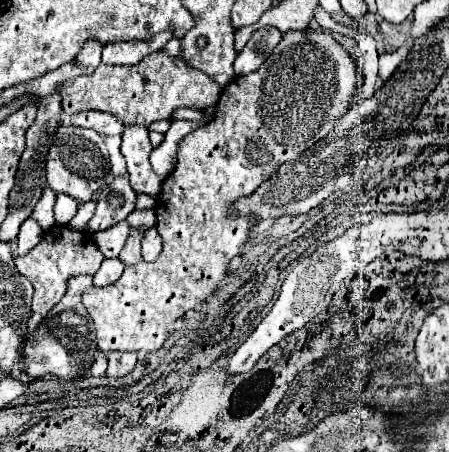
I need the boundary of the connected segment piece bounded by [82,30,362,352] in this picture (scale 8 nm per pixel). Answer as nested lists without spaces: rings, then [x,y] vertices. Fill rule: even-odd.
[[[292,30],[284,34],[272,56],[256,72],[238,76],[224,88],[210,122],[196,128],[180,142],[178,164],[162,184],[162,192],[156,200],[156,228],[164,248],[158,260],[128,266],[116,284],[104,288],[90,286],[82,294],[82,304],[92,316],[98,332],[98,348],[102,352],[160,350],[170,336],[170,324],[188,310],[198,308],[218,290],[218,284],[228,274],[232,258],[242,254],[250,230],[258,224],[258,216],[240,216],[230,212],[230,206],[242,196],[256,192],[264,180],[270,180],[278,172],[278,150],[282,164],[282,150],[294,154],[294,150],[306,150],[324,140],[336,122],[350,110],[350,100],[360,88],[360,80],[360,66],[330,34]]]

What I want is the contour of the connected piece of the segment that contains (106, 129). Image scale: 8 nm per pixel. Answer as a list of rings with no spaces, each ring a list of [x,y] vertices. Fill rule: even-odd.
[[[86,112],[86,114],[76,114],[70,118],[72,126],[82,126],[82,128],[92,128],[98,134],[104,136],[122,136],[124,134],[124,122],[120,122],[112,114],[102,114],[102,112]]]

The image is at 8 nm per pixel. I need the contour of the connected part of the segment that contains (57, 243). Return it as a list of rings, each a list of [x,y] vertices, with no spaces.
[[[52,226],[42,234],[42,240],[28,254],[18,256],[14,262],[20,274],[24,274],[34,286],[32,310],[46,316],[48,310],[52,310],[54,304],[64,296],[68,278],[76,274],[96,274],[102,260],[104,254],[96,248],[90,232],[78,232],[68,226]]]

